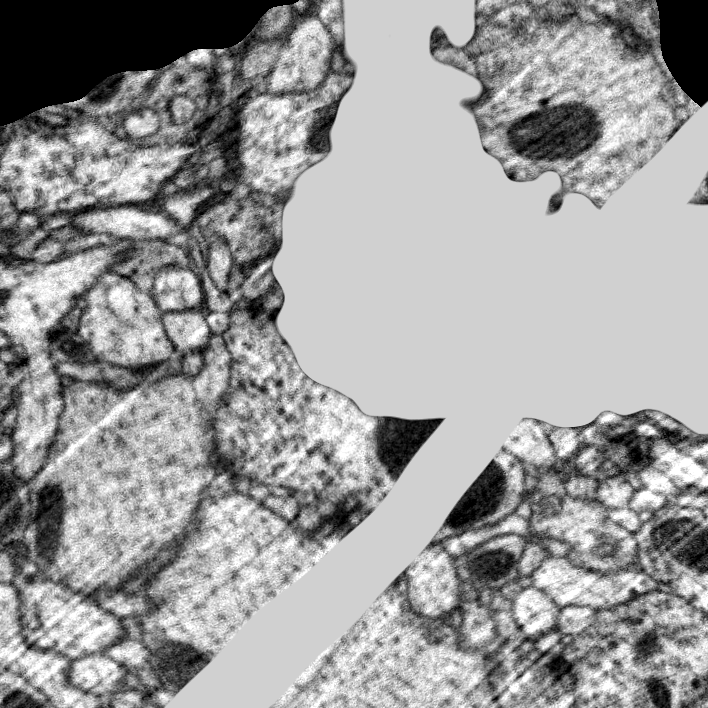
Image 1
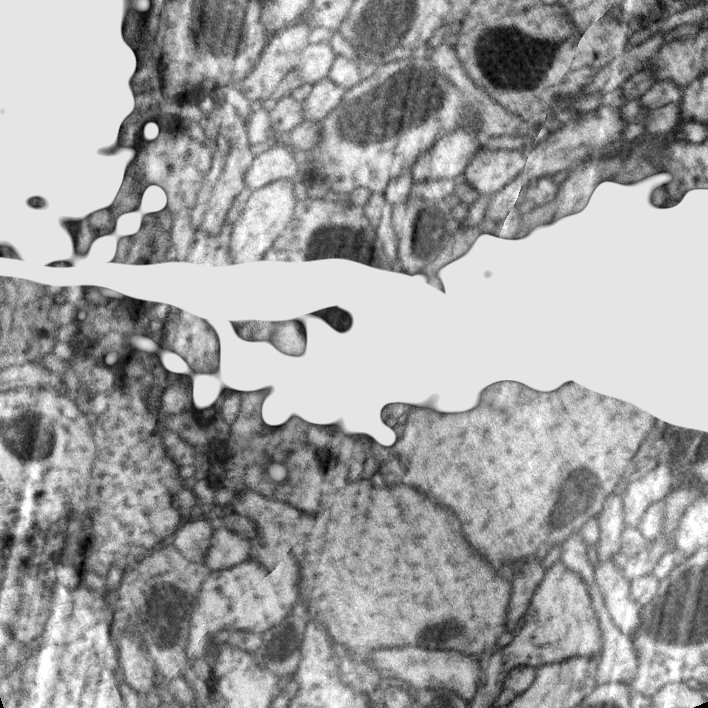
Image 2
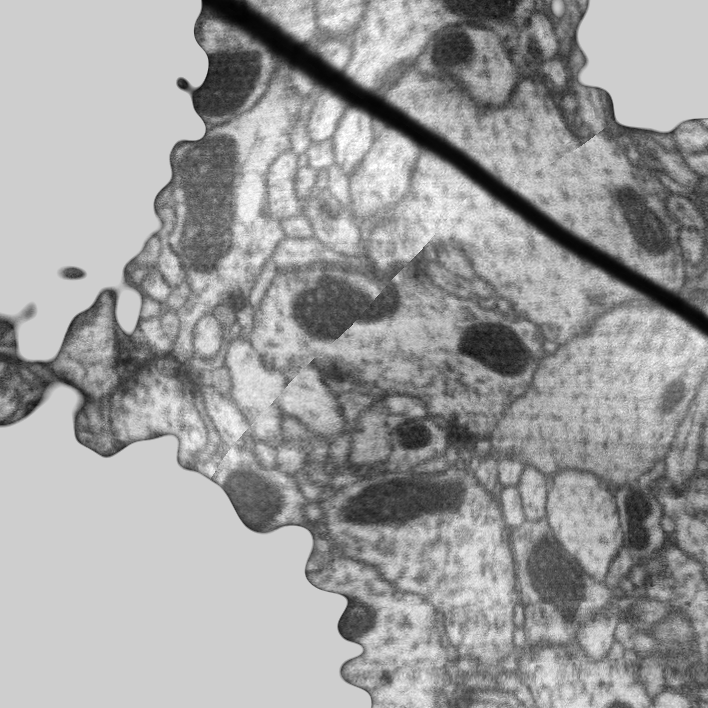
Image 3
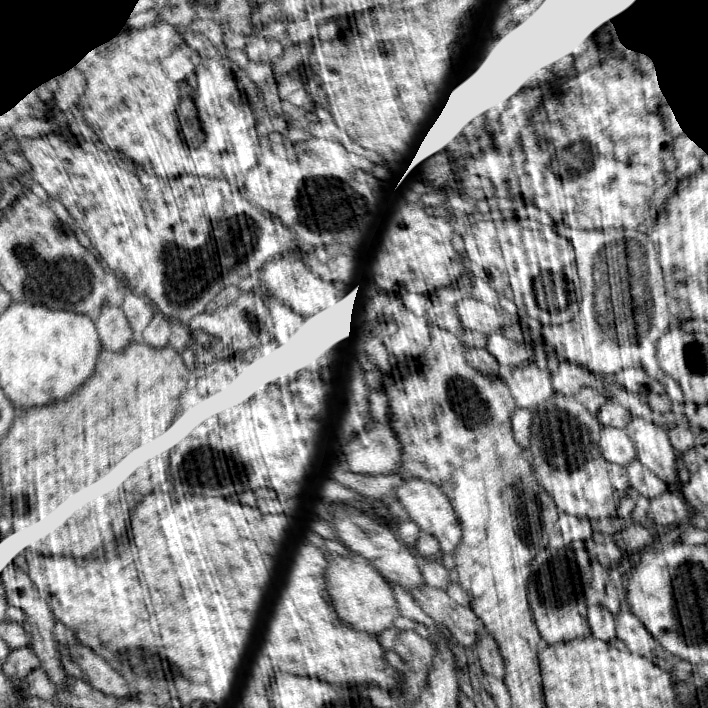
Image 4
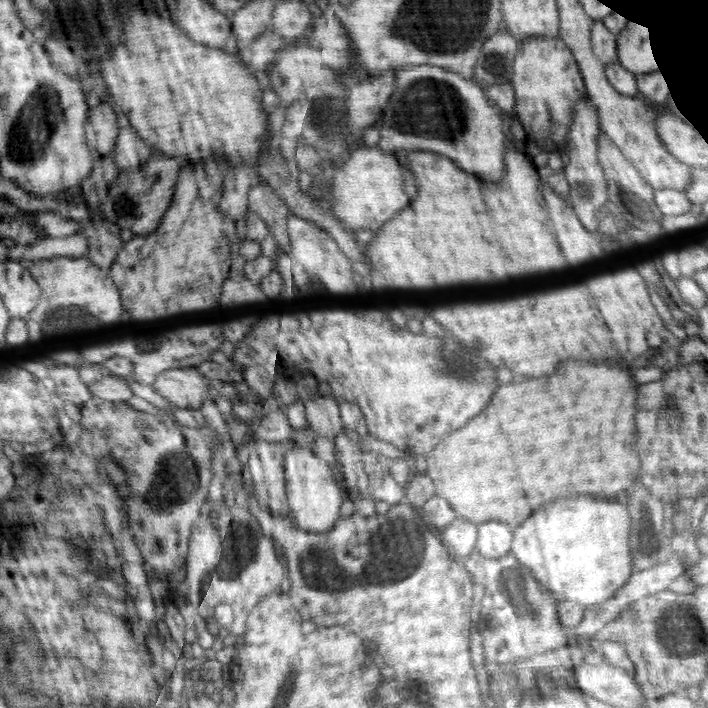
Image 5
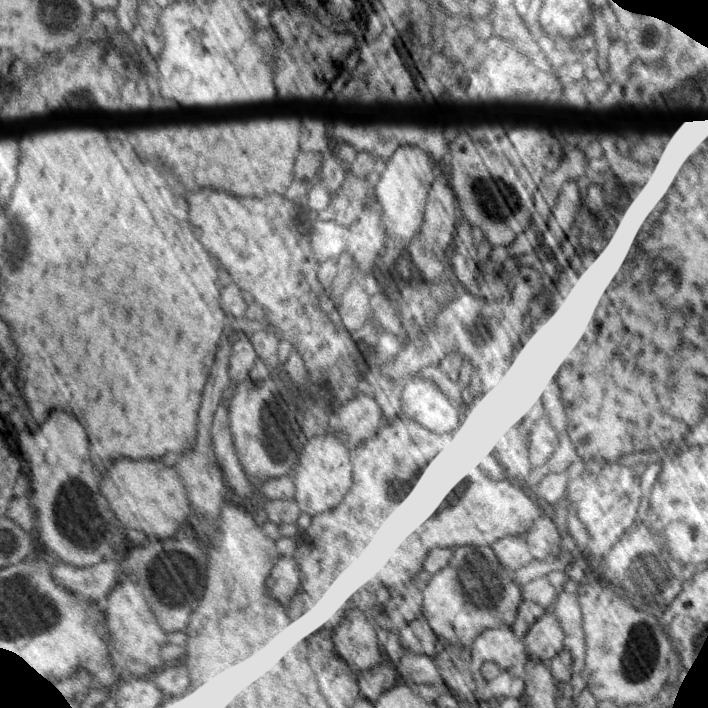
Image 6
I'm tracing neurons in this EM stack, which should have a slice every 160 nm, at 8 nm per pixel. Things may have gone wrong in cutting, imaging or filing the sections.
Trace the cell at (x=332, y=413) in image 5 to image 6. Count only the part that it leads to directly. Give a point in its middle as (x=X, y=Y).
(x=354, y=306)

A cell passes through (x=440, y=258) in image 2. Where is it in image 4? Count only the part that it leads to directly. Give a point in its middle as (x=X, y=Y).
(x=361, y=595)

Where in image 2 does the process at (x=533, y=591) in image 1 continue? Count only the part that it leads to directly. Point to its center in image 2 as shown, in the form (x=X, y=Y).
(x=490, y=173)

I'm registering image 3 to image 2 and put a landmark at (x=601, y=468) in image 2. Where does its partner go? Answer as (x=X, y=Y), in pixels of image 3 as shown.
(x=602, y=169)

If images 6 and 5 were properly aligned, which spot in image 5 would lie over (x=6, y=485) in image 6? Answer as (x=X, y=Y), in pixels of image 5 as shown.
(x=520, y=105)

